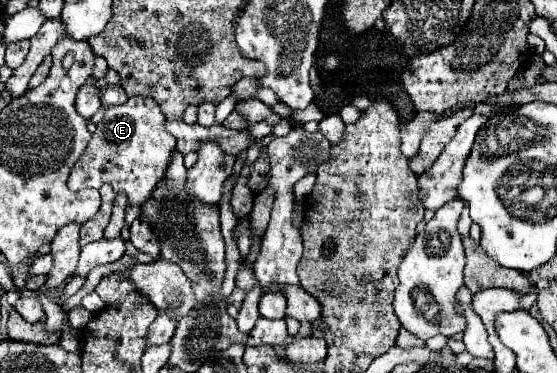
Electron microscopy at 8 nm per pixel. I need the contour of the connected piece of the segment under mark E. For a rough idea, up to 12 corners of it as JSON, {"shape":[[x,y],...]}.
{"shape":[[158,104],[106,108],[68,188],[142,206],[176,140]]}

